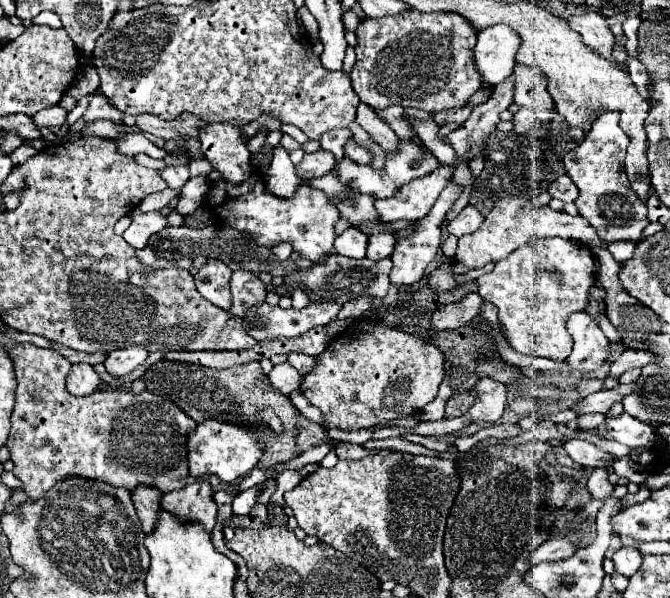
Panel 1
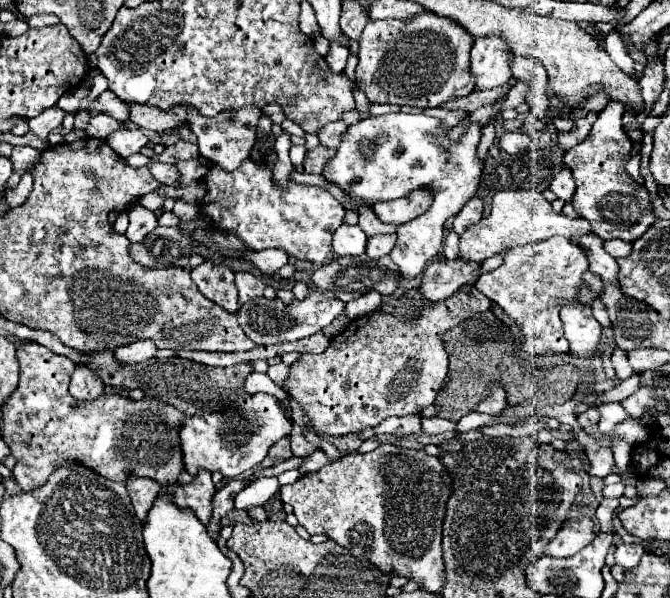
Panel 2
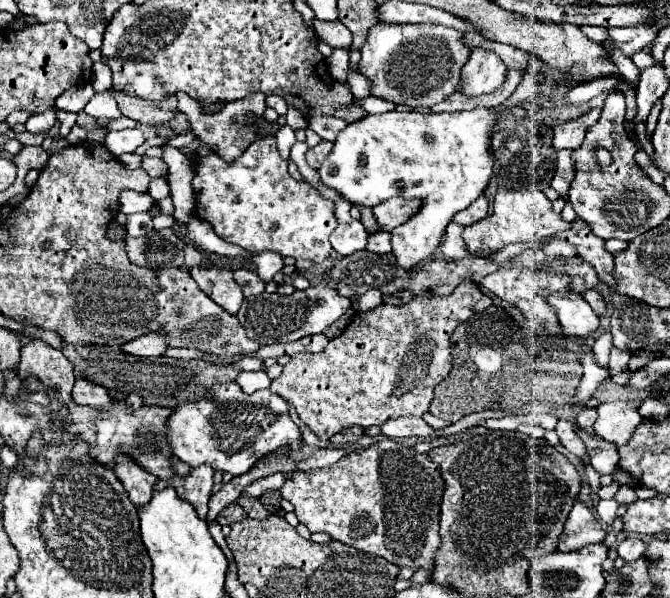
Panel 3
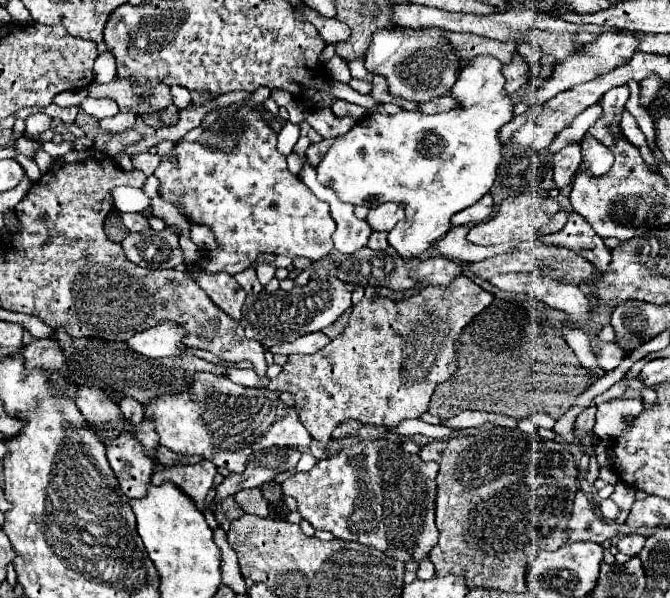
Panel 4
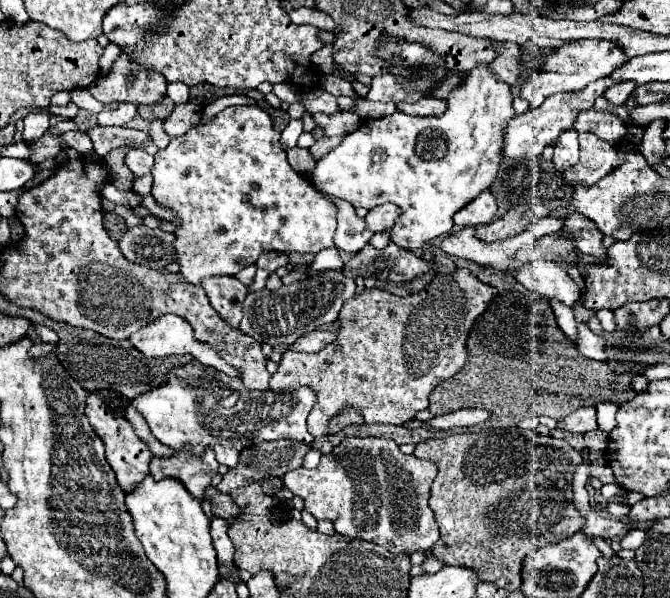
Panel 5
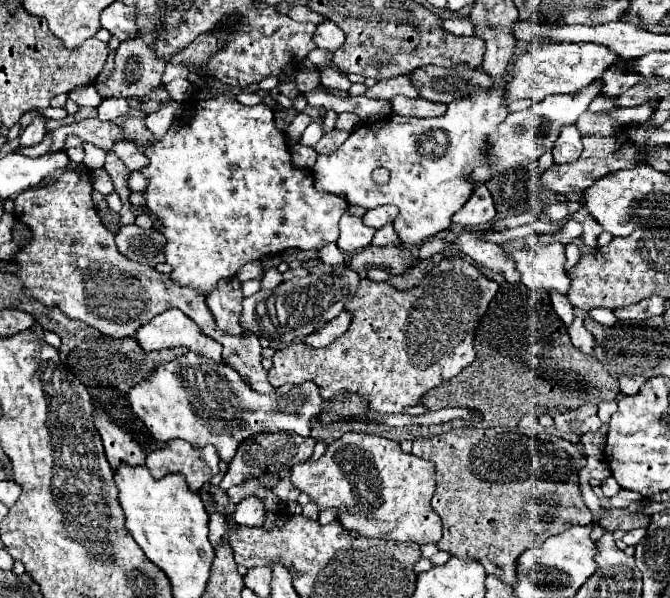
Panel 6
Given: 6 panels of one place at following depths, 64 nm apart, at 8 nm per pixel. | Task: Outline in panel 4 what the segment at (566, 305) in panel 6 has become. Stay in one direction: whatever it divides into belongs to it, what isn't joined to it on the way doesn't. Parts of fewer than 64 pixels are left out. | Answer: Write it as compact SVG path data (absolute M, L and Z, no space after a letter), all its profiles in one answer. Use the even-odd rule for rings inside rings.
M572 326L562 328L562 334L564 334L568 346L570 346L570 348L574 350L574 354L578 356L580 364L582 364L596 380L602 378L606 372L600 368L600 364L596 362L596 356L594 356L592 350L590 350L590 338L588 338L588 334L582 332L580 328L572 328Z

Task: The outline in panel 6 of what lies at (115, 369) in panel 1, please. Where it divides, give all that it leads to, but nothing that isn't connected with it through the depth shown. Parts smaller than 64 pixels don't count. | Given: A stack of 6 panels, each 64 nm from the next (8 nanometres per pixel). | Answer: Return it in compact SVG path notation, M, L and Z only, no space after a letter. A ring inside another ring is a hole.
M166 310L158 314L134 334L134 340L146 352L184 346L198 356L222 364L222 346L218 346L218 342L212 338L206 338L198 326L194 326L194 322L190 322L190 318L186 318L186 314L180 310Z

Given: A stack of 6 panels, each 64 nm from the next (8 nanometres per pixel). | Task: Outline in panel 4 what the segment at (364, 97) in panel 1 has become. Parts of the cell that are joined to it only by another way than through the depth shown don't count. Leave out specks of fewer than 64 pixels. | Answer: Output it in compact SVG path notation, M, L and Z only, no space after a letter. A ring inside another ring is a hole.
M382 28L372 34L370 46L364 54L364 66L370 74L382 76L388 82L388 92L402 100L412 100L416 104L424 104L442 96L448 96L460 72L460 56L454 46L444 38L444 28Z

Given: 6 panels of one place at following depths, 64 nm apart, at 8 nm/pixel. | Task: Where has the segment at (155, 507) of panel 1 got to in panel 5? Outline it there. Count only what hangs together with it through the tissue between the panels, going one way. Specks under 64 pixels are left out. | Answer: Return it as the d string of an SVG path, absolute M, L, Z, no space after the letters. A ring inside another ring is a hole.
M88 392L86 394L86 416L92 424L92 428L96 430L96 434L100 436L100 440L106 446L106 460L112 466L116 480L120 484L120 488L128 494L130 490L136 490L136 486L150 474L150 460L152 460L152 452L148 450L148 446L136 436L134 428L130 426L130 422L120 416L114 414L108 404L96 394L96 392Z

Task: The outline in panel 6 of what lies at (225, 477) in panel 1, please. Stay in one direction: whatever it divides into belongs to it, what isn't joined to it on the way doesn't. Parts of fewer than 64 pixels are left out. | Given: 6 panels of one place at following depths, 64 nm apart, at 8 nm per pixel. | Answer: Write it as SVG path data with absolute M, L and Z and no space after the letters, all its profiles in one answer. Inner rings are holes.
M184 354L164 366L160 366L150 378L138 386L134 386L128 394L132 410L138 418L144 420L148 430L158 442L170 442L170 440L186 440L194 448L204 448L206 444L216 446L220 460L232 462L236 448L256 434L274 434L274 432L288 432L298 434L302 438L310 436L310 418L318 414L318 406L322 404L322 396L318 394L318 386L312 382L300 384L300 386L282 386L274 390L272 394L262 394L252 390L244 384L244 380L238 376L236 370L232 370L226 364L216 364L206 358L198 358L198 354Z

